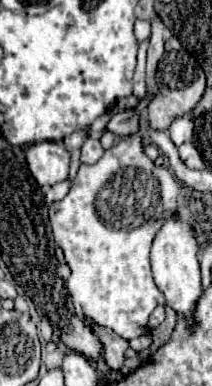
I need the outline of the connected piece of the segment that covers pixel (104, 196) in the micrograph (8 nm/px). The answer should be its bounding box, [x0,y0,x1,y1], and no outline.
[50,133,190,341]

